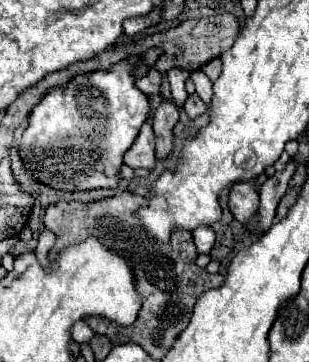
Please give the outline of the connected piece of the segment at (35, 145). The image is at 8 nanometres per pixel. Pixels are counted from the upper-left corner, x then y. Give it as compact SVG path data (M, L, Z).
M123 59L109 69L97 69L85 75L75 75L67 85L51 89L51 93L47 93L47 97L43 97L43 101L35 105L29 115L29 125L17 145L19 157L35 181L67 193L119 185L123 155L133 145L141 125L145 123L151 111L149 97L135 85L133 69L135 65Z

